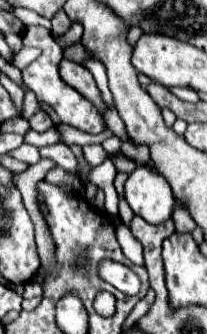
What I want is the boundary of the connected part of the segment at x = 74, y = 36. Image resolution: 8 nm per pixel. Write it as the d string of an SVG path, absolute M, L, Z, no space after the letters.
M73 22L66 34L62 34L62 36L54 36L54 40L56 40L60 46L64 46L64 48L66 48L68 44L76 44L76 42L80 42L82 34L82 25L77 22Z

